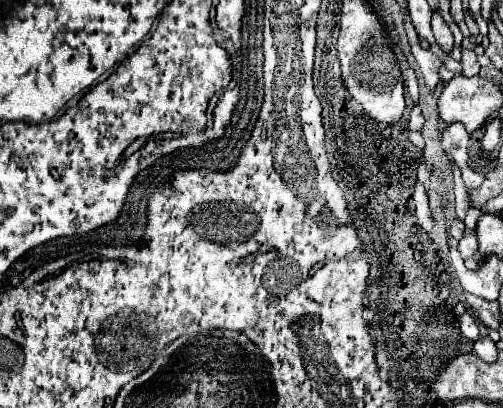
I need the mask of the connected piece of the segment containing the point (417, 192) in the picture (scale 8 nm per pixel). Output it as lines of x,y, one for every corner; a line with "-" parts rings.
422,183
415,185
413,199
415,202
415,215
419,226
426,232
430,232
434,226
432,214
430,214
428,195

